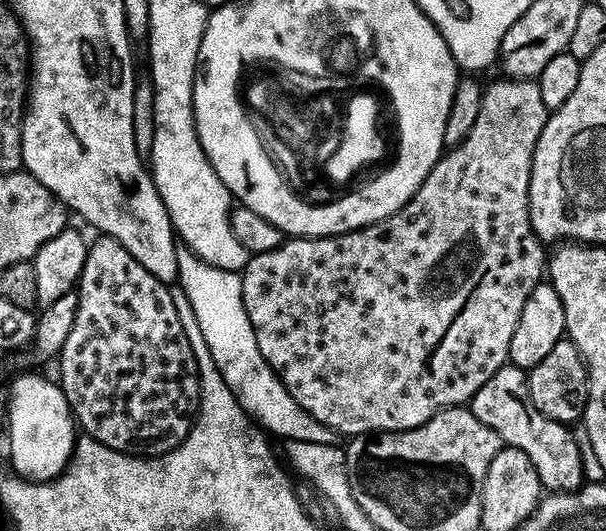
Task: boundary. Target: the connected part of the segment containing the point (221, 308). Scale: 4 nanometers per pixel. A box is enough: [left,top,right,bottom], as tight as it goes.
[176,244,339,444]

